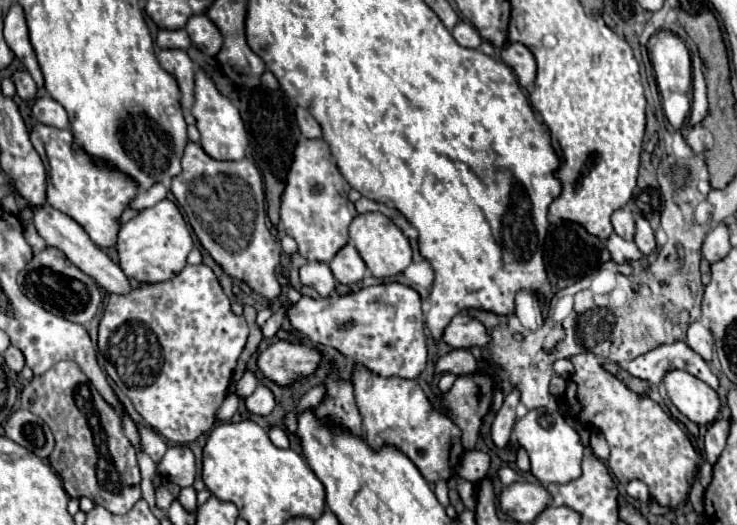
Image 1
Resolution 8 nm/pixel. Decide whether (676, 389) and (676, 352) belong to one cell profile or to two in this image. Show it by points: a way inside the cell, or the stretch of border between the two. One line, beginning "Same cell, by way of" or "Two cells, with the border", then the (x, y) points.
Two cells, with the border (661, 385), (663, 377), (671, 369), (677, 368), (691, 373), (691, 375), (704, 381), (711, 389), (718, 392)

